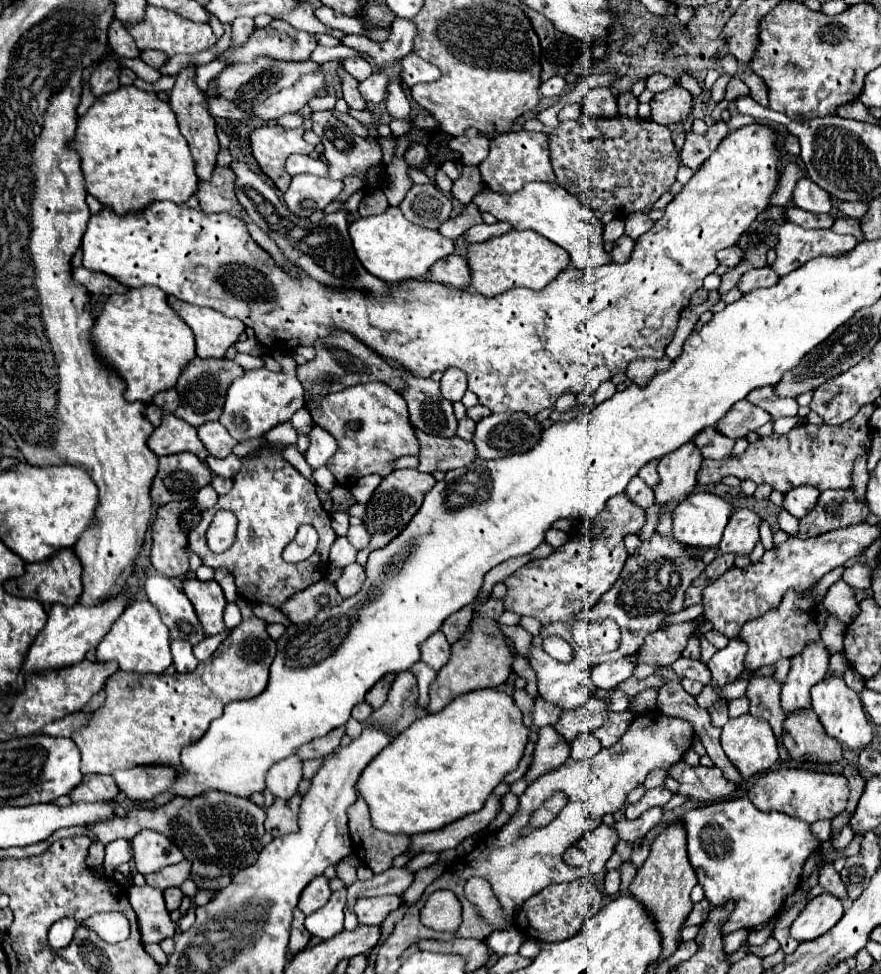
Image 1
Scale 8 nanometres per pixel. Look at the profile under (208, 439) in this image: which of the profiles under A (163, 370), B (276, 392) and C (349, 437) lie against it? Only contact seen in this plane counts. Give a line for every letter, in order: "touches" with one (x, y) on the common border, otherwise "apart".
A: apart
B: touches (228, 431)
C: apart

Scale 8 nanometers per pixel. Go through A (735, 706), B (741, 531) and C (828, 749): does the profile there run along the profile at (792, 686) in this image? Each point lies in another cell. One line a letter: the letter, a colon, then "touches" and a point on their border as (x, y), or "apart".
A: apart
B: apart
C: touches (798, 709)

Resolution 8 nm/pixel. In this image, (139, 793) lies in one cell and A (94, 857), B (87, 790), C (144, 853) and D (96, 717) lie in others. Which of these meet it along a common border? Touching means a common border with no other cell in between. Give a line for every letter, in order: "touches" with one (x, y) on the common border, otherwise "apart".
A: apart
B: touches (116, 782)
C: apart
D: touches (146, 764)

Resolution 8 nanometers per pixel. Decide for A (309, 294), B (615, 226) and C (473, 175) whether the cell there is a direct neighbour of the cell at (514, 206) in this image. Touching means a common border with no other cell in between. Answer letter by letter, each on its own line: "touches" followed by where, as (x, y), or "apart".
A: touches (590, 267)
B: touches (602, 235)
C: touches (476, 193)

